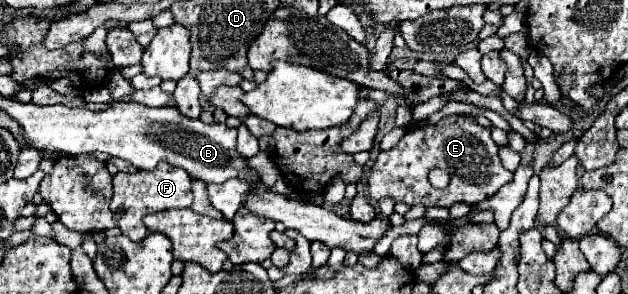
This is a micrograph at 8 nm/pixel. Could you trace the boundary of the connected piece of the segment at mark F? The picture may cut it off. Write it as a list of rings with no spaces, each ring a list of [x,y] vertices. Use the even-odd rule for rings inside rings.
[[[160,163],[154,171],[138,171],[138,173],[118,173],[114,175],[114,197],[110,201],[110,209],[122,233],[130,241],[142,241],[148,233],[142,223],[142,217],[156,211],[166,209],[184,209],[192,205],[190,177],[184,169],[172,167],[168,163]]]

